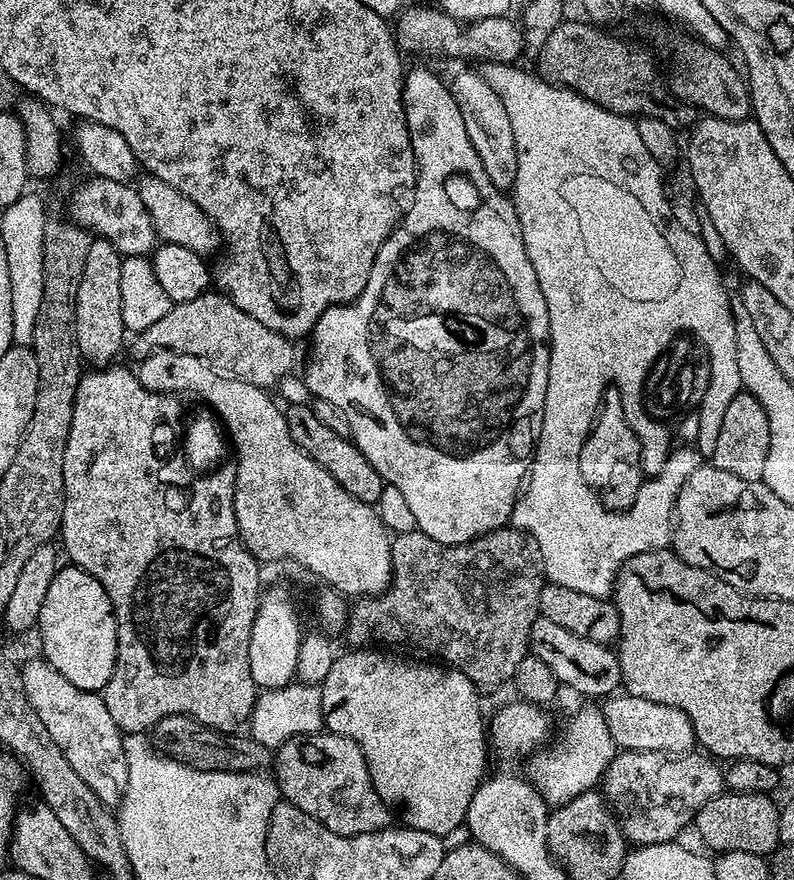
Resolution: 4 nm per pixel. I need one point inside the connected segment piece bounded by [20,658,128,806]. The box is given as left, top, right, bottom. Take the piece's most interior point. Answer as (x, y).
(78, 720)

